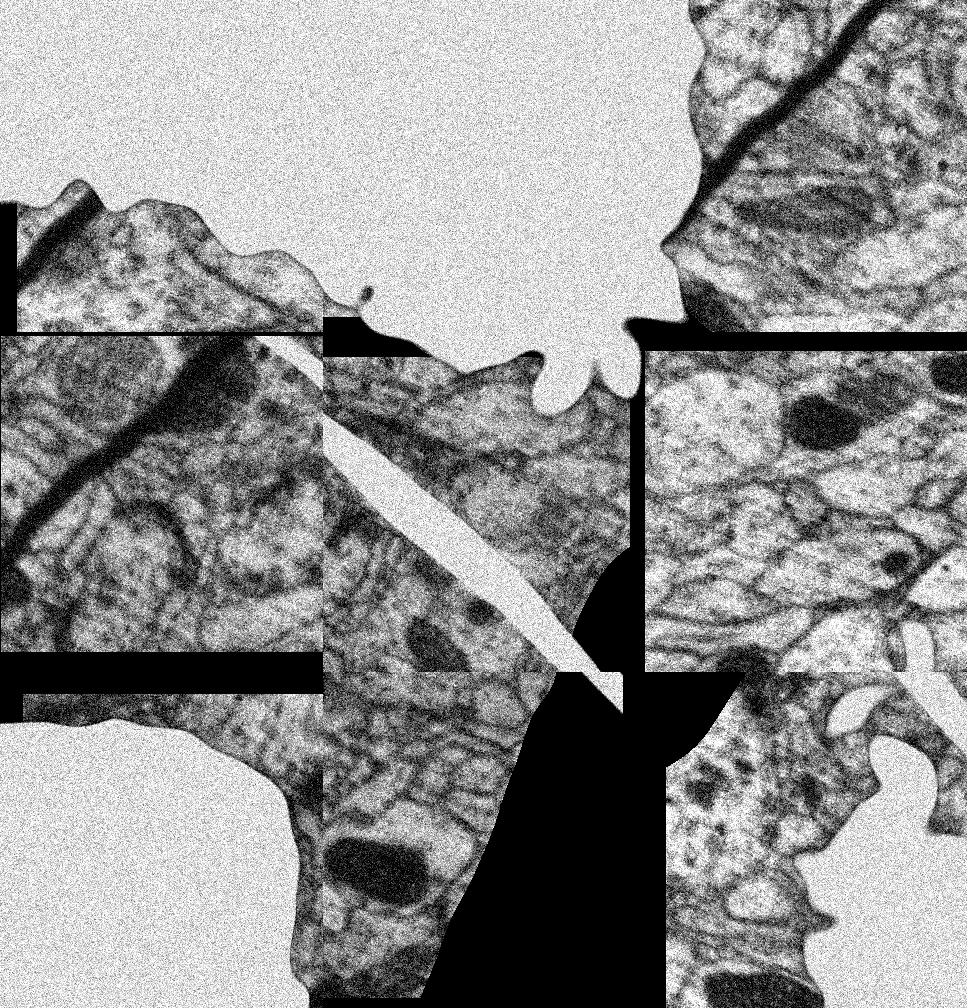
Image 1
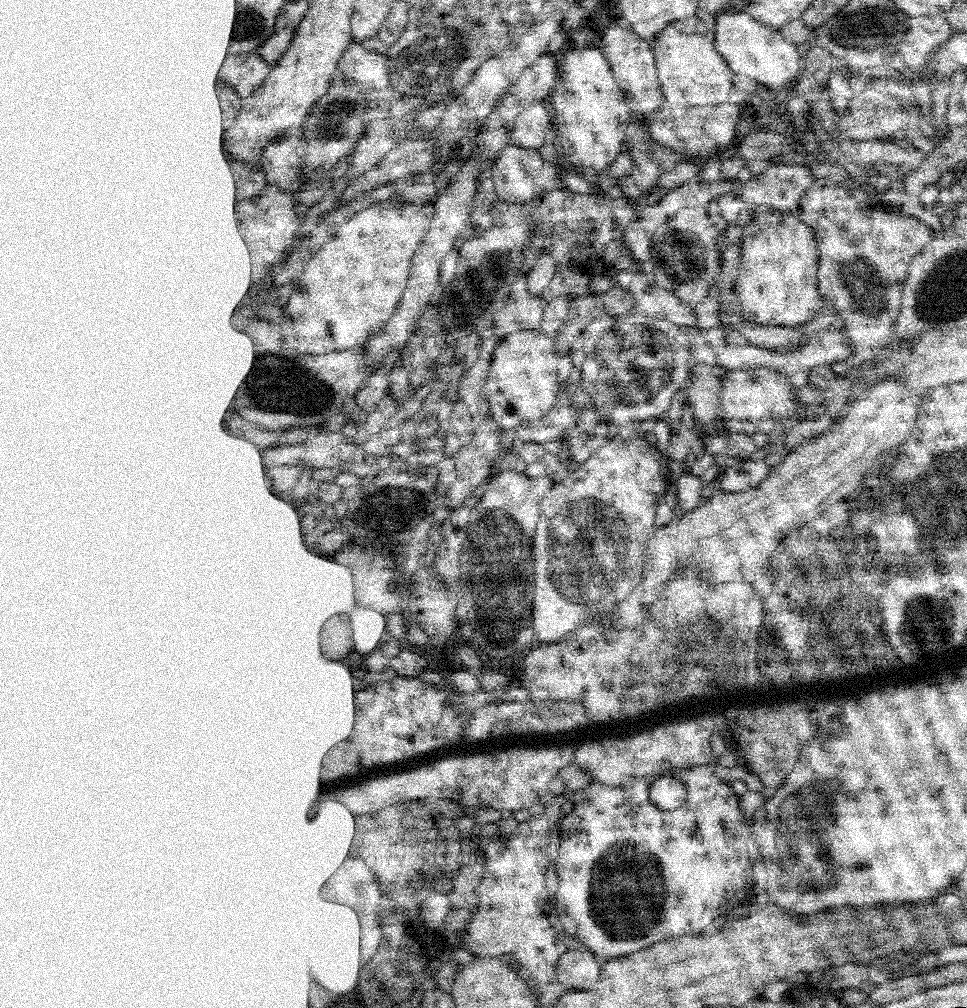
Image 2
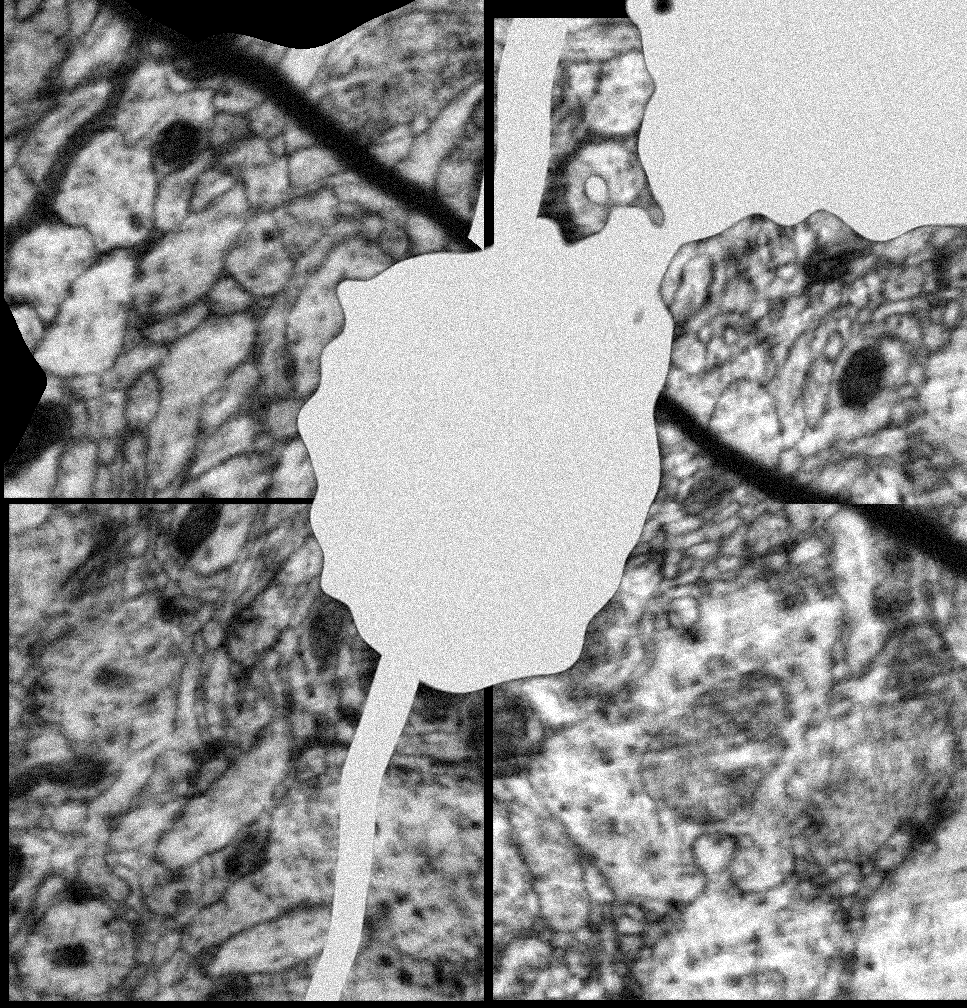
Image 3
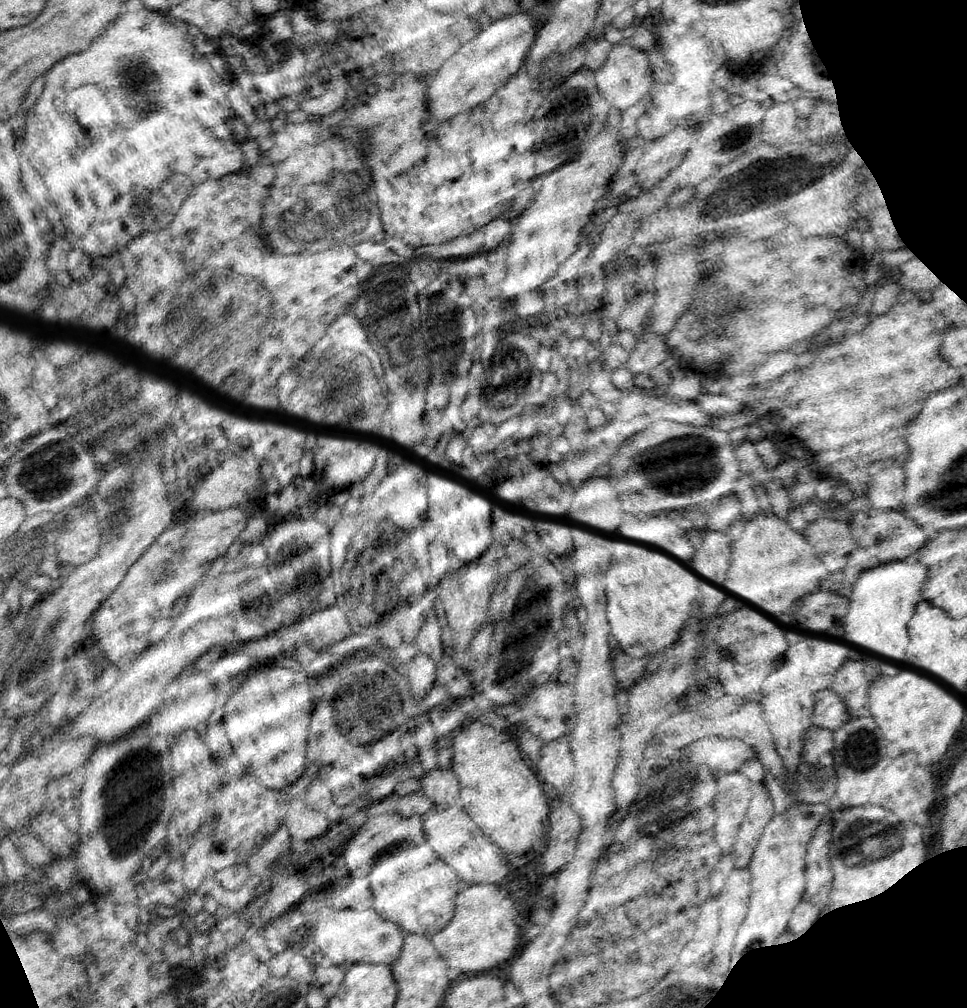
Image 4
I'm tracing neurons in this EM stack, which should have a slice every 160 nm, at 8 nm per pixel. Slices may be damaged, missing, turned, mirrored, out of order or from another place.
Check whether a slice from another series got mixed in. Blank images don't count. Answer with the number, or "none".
none

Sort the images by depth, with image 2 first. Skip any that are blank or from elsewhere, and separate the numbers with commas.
2, 4, 3, 1

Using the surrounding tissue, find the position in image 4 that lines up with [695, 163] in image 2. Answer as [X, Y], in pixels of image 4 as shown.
[386, 799]

